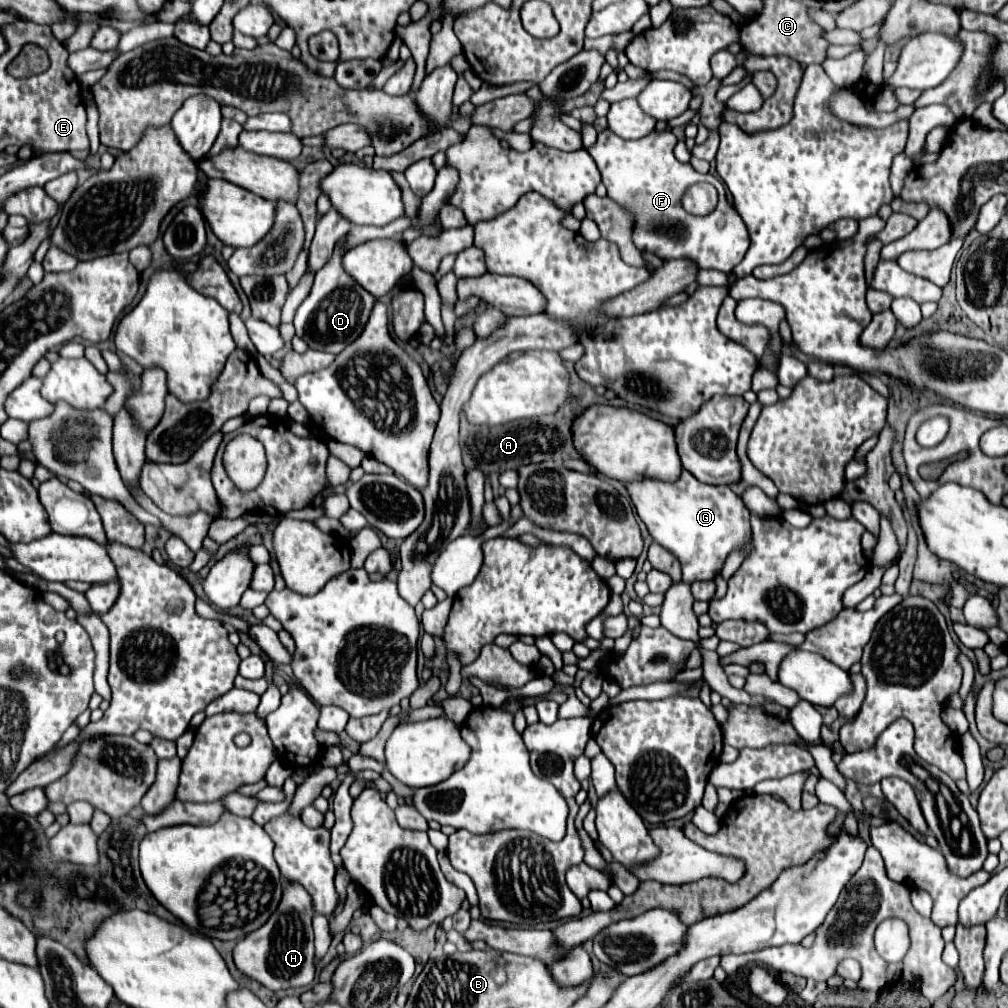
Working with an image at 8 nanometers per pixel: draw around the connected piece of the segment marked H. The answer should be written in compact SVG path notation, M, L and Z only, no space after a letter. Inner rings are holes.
M286 885L280 907L256 931L248 933L234 947L236 967L250 979L262 983L272 991L310 985L314 979L314 933L312 933L312 897L298 885Z

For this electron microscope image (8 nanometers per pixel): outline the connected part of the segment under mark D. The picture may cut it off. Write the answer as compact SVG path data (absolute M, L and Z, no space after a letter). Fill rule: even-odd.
M342 237L336 247L330 261L316 273L314 285L310 295L304 299L304 303L298 307L294 317L296 335L302 337L310 349L326 351L338 355L344 347L354 343L360 333L364 331L368 317L372 313L372 307L376 303L376 297L370 295L362 285L358 285L342 267L342 257L346 253L344 249L346 237Z

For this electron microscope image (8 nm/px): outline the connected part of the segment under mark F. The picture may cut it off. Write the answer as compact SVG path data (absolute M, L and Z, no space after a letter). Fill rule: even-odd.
M612 129L598 133L596 143L586 149L596 161L608 197L624 205L634 219L632 241L642 251L650 251L660 259L688 257L702 269L716 269L730 273L746 255L750 237L742 217L728 205L724 185L714 175L694 171L690 163L680 163L674 155L678 139L670 130L652 131L650 135L628 141L618 137ZM694 183L712 183L718 189L718 205L712 213L698 217L686 213L682 207L684 191Z

